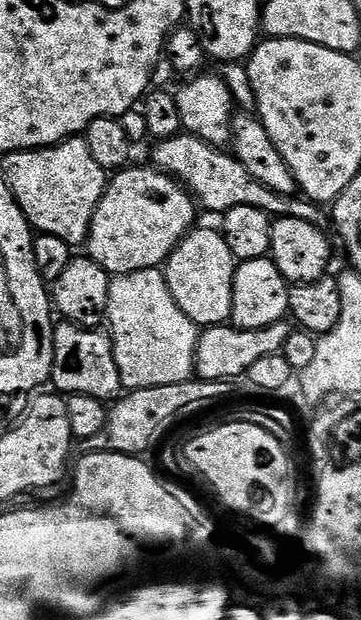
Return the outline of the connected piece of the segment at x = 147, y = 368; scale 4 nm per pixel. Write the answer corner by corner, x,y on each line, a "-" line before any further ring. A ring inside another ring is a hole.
160,268
122,273
110,280
107,329
126,390
178,385
194,376
199,327
175,303

